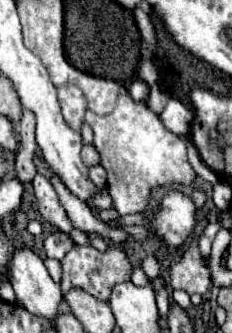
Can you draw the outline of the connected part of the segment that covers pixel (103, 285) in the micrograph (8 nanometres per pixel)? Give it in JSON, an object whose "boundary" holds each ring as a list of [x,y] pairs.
{"boundary":[[[73,246],[61,260],[61,266],[63,266],[63,278],[61,278],[63,292],[67,292],[71,286],[79,286],[103,302],[109,300],[111,288],[117,282],[129,280],[129,274],[131,274],[131,264],[129,264],[125,252],[115,246],[109,246],[107,252],[99,252],[93,246]]]}

